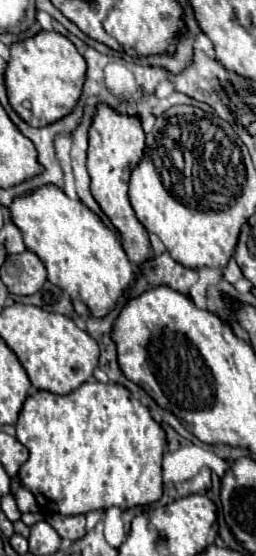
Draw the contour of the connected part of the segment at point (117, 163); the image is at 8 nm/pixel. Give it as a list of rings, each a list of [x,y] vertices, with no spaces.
[[[99,103],[95,107],[95,115],[89,127],[89,147],[87,147],[87,171],[91,177],[91,193],[105,211],[105,215],[111,219],[111,223],[117,227],[123,239],[125,253],[135,265],[141,265],[145,259],[151,257],[147,231],[137,221],[135,211],[127,197],[129,175],[133,167],[137,167],[137,163],[141,161],[143,149],[145,149],[145,133],[141,127],[141,119],[137,115],[123,115],[105,103]]]

